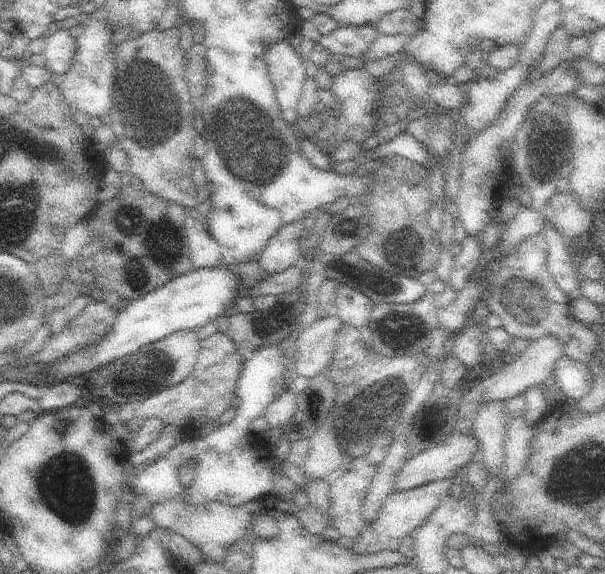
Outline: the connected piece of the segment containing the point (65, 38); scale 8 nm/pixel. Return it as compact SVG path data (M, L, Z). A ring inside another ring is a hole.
M58 31L42 39L40 55L44 57L44 67L50 71L50 75L64 75L70 65L76 59L76 37L72 37L68 31Z

